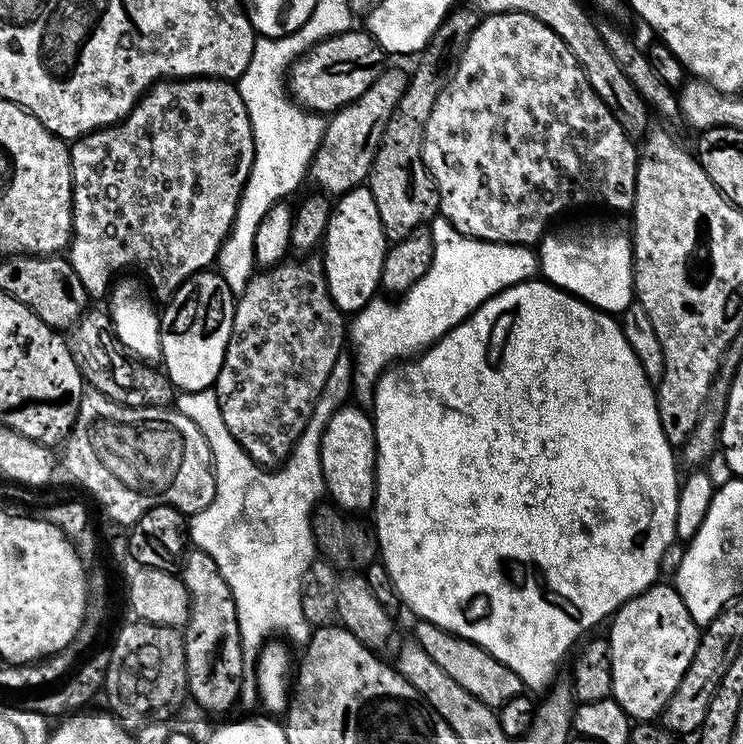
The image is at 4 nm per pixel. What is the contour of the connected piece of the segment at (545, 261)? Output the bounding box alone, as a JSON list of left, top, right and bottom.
[538,228,634,314]

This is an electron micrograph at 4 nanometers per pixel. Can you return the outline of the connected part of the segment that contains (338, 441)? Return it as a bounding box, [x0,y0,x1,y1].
[320,402,376,514]

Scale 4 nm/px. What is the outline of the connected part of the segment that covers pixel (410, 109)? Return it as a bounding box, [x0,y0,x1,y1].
[366,7,481,241]

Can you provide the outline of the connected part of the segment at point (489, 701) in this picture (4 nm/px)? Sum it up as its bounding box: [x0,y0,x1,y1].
[414,619,525,710]

